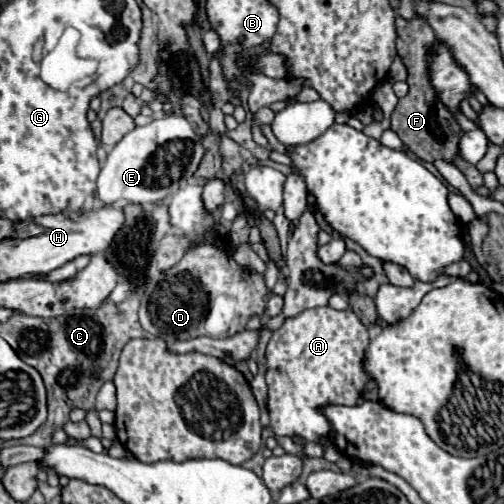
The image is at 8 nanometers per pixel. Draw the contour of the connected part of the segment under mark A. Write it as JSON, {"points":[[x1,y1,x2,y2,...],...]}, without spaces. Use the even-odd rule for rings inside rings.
{"points":[[329,305,305,309,273,331,265,351,267,411,275,435,317,441,331,431,323,407,355,405,367,383,363,357,369,345,367,327,351,309,335,311]]}

